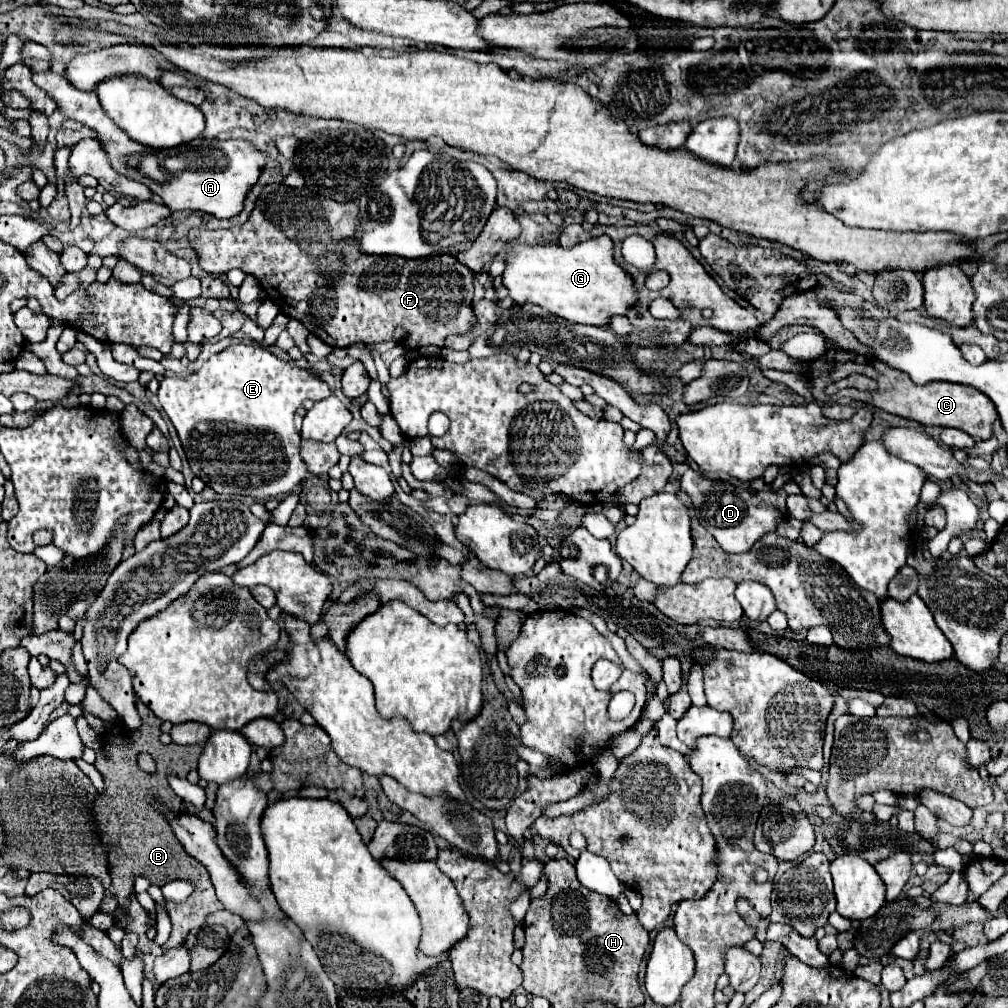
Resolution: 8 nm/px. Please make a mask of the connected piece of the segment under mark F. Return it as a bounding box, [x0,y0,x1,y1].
[189,184,477,348]

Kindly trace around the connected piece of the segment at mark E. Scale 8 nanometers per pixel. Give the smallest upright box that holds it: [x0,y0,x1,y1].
[157,342,331,500]

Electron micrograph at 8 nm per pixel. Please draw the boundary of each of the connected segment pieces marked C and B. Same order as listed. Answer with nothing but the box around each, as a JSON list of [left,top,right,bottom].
[[837,356,999,440],[95,700,211,912]]

